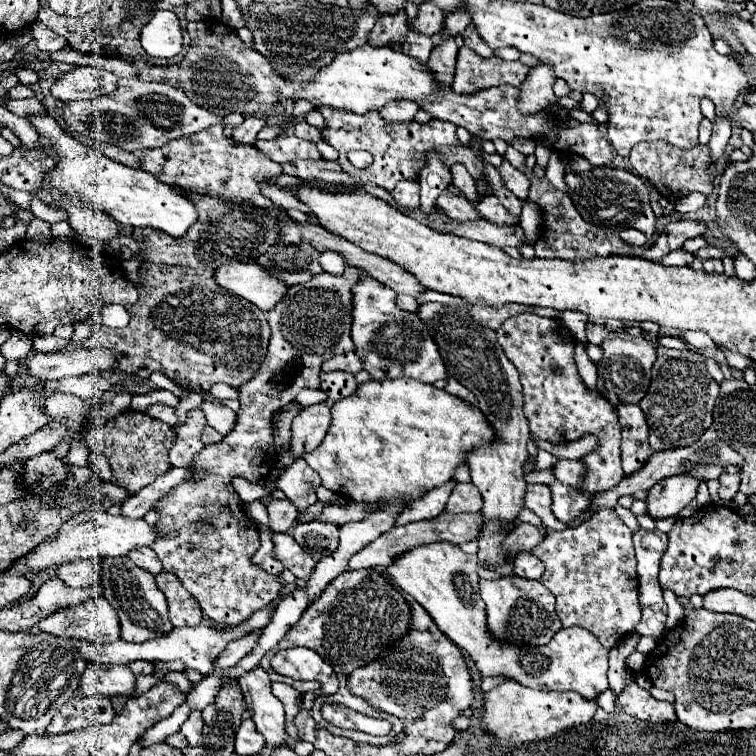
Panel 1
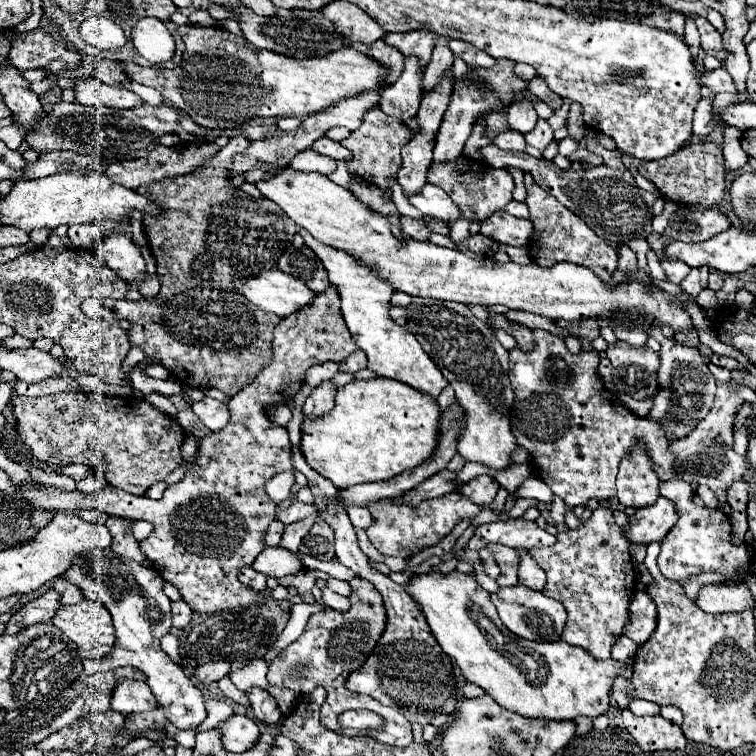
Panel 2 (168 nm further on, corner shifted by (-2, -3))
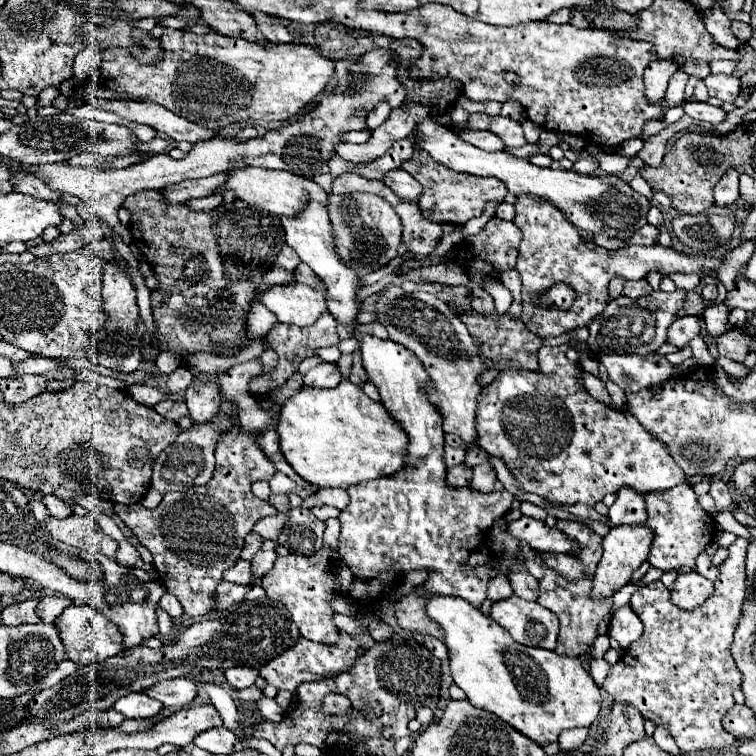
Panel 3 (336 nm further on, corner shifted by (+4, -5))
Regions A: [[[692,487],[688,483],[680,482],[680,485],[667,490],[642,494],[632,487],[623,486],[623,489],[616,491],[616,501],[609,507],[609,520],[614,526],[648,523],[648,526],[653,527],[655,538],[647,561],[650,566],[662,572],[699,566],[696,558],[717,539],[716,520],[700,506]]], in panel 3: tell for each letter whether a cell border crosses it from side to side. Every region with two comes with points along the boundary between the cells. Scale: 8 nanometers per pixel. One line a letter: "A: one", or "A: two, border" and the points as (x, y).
A: two, border (645, 494), (646, 508), (647, 522)

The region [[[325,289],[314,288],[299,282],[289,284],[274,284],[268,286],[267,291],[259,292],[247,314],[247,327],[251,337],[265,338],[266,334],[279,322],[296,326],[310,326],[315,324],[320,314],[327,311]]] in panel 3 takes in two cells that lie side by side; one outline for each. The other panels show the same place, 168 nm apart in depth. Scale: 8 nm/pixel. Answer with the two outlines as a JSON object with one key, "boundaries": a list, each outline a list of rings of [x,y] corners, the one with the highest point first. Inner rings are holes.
{"boundaries":[[[[299,282],[274,284],[259,292],[260,302],[272,312],[279,322],[296,326],[315,324],[320,314],[327,311],[325,289],[314,288]]],[[[260,297],[254,298],[254,303],[247,314],[247,327],[251,337],[265,338],[278,323],[278,318],[260,302]]]]}

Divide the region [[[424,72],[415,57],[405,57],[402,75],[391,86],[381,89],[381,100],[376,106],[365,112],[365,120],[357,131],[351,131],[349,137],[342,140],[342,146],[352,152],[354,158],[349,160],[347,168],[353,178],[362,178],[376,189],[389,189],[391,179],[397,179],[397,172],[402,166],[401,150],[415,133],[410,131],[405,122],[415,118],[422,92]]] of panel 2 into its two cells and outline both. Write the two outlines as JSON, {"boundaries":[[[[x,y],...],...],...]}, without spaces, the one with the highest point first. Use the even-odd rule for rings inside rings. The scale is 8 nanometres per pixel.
{"boundaries":[[[[405,57],[405,67],[402,75],[391,86],[381,89],[381,100],[377,104],[384,114],[398,121],[407,122],[415,118],[422,92],[424,72],[415,57]]],[[[378,105],[370,108],[365,112],[365,120],[362,125],[358,127],[357,131],[351,131],[349,137],[342,140],[342,146],[352,152],[354,158],[349,160],[347,168],[353,178],[362,178],[366,182],[370,182],[376,189],[389,189],[389,182],[391,179],[397,179],[397,172],[402,166],[401,150],[404,145],[412,139],[415,133],[410,131],[410,128],[406,126],[405,122],[398,121],[398,119],[387,116],[382,112],[382,109]]]]}

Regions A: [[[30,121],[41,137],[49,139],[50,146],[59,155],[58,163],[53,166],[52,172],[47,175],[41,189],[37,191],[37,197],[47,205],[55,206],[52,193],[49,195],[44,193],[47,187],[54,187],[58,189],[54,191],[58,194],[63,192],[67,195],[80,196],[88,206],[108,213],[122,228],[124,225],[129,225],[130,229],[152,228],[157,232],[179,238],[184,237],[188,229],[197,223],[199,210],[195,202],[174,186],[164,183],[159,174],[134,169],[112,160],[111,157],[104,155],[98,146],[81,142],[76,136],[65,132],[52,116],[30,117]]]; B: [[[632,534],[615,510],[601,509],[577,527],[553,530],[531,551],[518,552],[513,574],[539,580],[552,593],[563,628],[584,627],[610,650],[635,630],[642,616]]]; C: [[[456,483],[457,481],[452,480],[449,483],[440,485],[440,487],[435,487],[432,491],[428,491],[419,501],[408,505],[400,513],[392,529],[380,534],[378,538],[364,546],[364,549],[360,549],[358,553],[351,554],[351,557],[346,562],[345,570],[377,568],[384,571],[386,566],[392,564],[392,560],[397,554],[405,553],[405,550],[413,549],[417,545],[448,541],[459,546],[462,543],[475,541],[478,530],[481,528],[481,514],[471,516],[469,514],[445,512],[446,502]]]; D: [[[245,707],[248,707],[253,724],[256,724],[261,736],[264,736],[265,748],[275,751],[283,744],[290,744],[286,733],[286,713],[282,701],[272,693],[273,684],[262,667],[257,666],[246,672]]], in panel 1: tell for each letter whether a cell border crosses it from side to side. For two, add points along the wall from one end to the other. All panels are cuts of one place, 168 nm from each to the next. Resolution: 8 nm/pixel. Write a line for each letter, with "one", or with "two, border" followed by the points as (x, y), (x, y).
A: one
B: two, border (530, 552), (544, 567), (542, 575), (538, 579)
C: two, border (444, 512), (440, 512), (432, 518), (395, 525)
D: one

